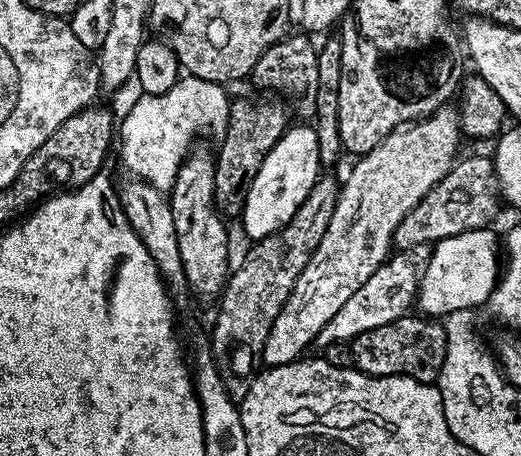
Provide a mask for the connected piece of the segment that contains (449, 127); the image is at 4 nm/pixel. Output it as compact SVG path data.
M451 108L439 109L427 119L397 129L377 149L371 149L357 160L360 162L353 167L348 182L343 182L336 210L330 219L330 227L326 227L326 235L322 235L318 251L314 251L310 263L306 263L306 271L302 271L278 319L274 319L274 327L266 339L262 354L265 366L285 365L297 360L303 354L300 352L308 344L311 346L315 342L322 327L326 327L326 323L330 323L330 319L334 319L334 315L342 311L342 303L346 303L346 299L350 299L350 295L354 295L354 291L358 291L358 287L362 287L362 283L366 283L366 279L370 279L370 275L374 275L374 271L378 271L378 267L388 260L394 249L398 223L402 223L404 216L414 211L414 207L418 207L418 203L439 184L458 160L456 148L462 142L462 130L457 120L457 110Z

